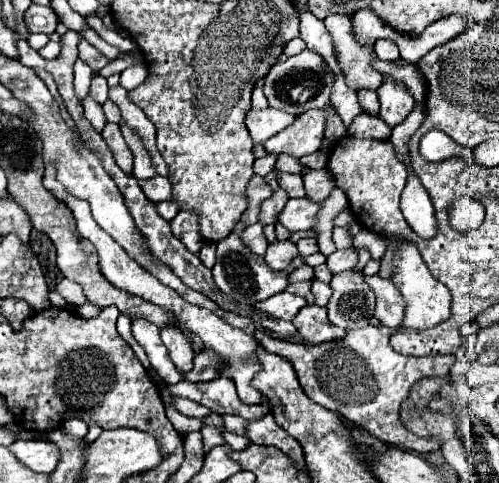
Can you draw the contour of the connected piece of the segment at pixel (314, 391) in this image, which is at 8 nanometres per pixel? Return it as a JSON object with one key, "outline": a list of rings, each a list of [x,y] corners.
{"outline":[[[366,326],[362,330],[348,330],[342,340],[332,340],[316,346],[276,340],[260,330],[254,334],[254,338],[264,350],[284,356],[292,362],[306,396],[310,396],[310,400],[314,400],[316,404],[348,418],[386,444],[398,446],[402,450],[412,450],[416,454],[430,454],[440,448],[440,440],[416,438],[402,426],[398,410],[414,382],[428,376],[446,376],[456,358],[446,354],[422,358],[402,356],[390,346],[390,334],[394,332],[396,330],[384,326]]]}

